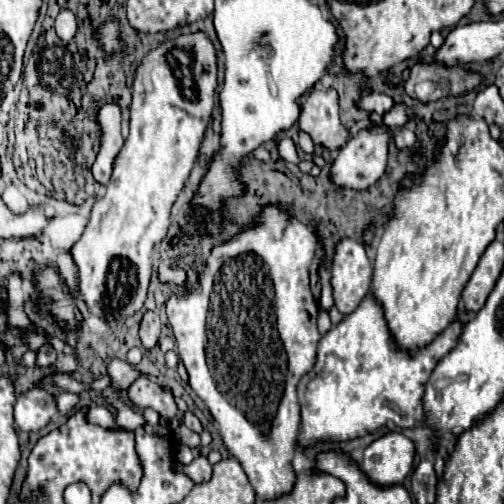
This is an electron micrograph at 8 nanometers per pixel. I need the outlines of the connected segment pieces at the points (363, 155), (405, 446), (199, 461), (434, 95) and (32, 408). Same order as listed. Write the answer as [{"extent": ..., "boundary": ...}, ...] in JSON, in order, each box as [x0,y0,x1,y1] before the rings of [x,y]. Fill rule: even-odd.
[{"extent":[330,104,408,190],"boundary":[[[396,104],[388,114],[384,114],[382,126],[376,126],[374,130],[362,130],[356,136],[348,140],[348,144],[338,152],[338,158],[330,166],[330,178],[338,188],[348,188],[348,190],[368,190],[374,186],[380,176],[386,170],[386,156],[388,156],[388,130],[390,128],[400,128],[402,124],[408,122],[408,112],[404,104]]]},{"extent":[360,432,414,488],"boundary":[[[400,432],[386,434],[374,440],[364,450],[364,460],[360,470],[370,478],[372,484],[388,488],[402,484],[402,480],[412,472],[414,444]]]},{"extent":[178,456,212,484],"boundary":[[[198,456],[198,458],[194,458],[194,462],[192,462],[190,466],[182,466],[182,464],[178,464],[178,468],[180,468],[182,472],[186,472],[186,474],[194,480],[194,484],[208,482],[210,476],[212,476],[212,464],[208,462],[206,456]]]},{"extent":[404,62,480,102],"boundary":[[[416,62],[410,68],[410,78],[404,84],[410,98],[422,102],[436,102],[448,94],[464,94],[480,84],[478,74],[468,74],[462,68],[446,68],[438,62]]]},{"extent":[14,388,56,430],"boundary":[[[40,388],[22,392],[14,404],[14,422],[20,430],[42,430],[56,414],[56,400],[52,394]]]}]

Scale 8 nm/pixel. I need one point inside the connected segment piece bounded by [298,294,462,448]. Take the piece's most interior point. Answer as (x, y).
(361, 381)

